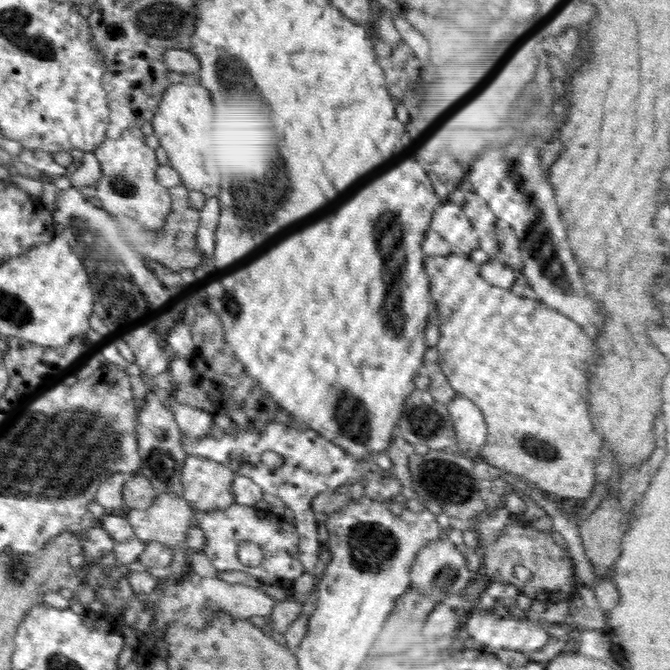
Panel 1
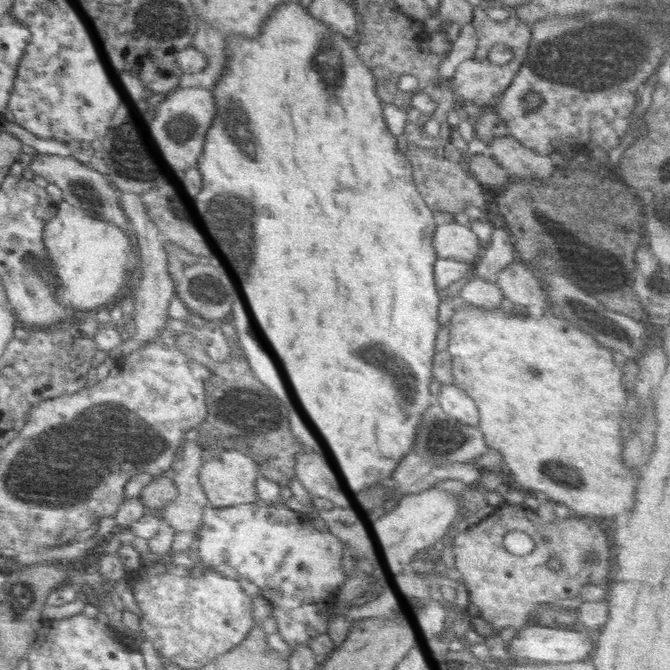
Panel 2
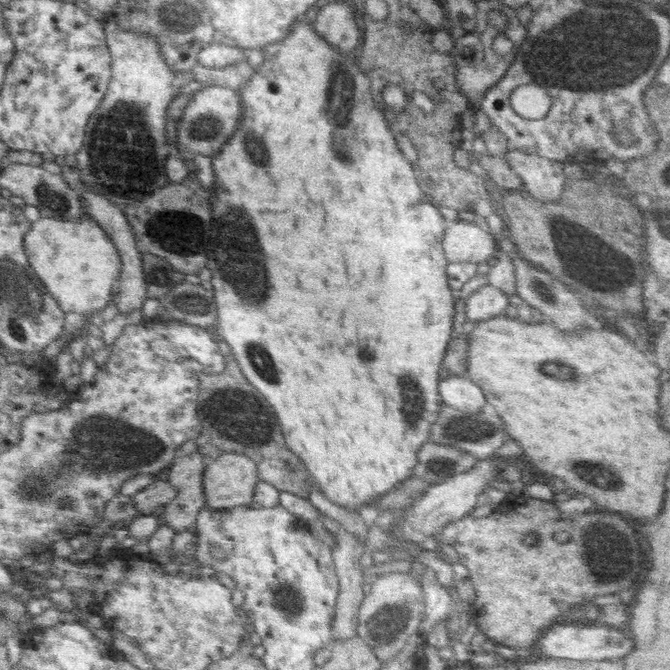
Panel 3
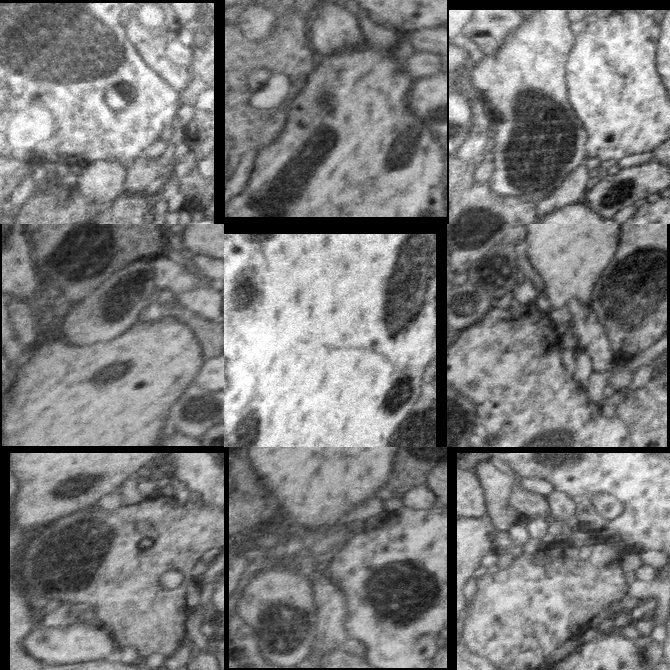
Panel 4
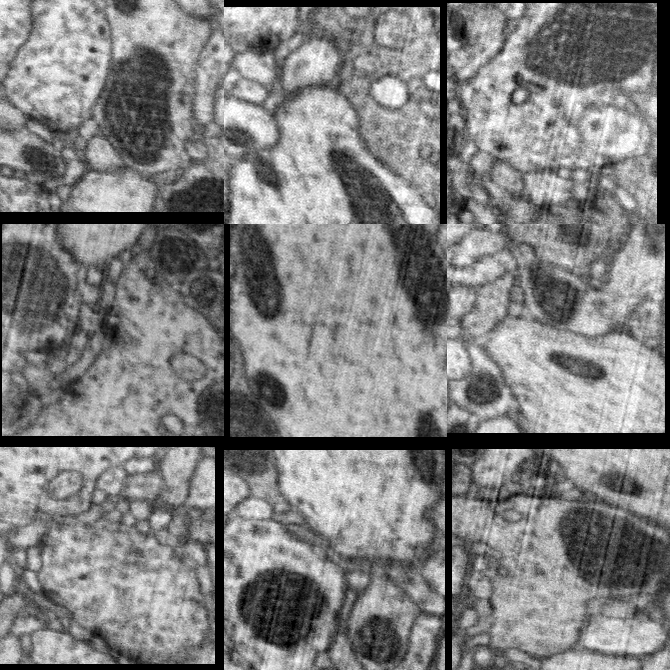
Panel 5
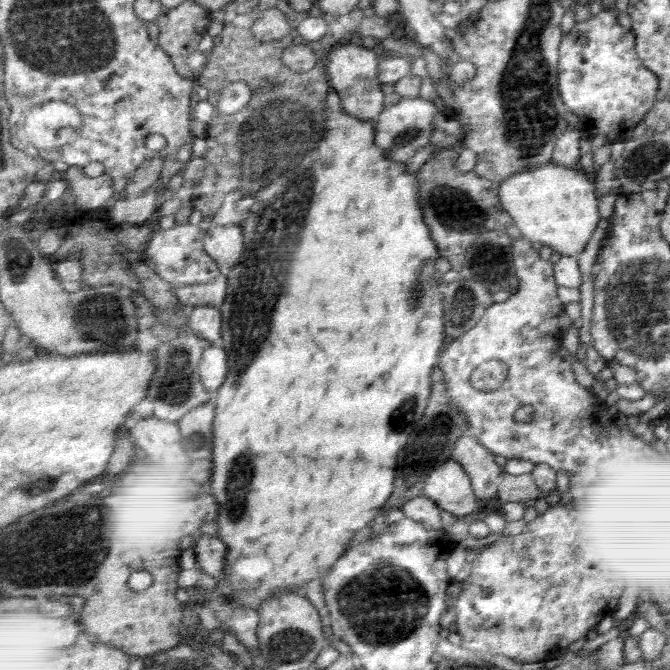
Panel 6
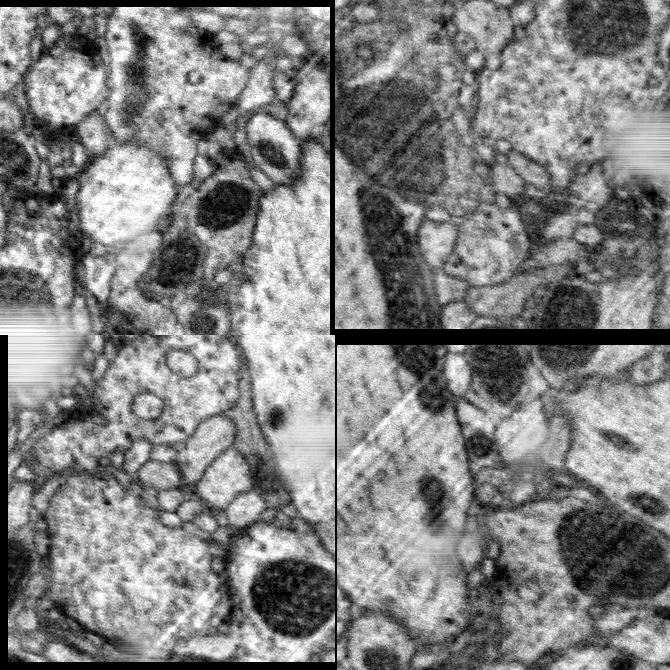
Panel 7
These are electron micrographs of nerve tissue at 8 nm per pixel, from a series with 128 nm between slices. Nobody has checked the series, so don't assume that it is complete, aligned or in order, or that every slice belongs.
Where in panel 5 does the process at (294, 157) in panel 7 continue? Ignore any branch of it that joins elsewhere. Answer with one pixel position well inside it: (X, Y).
(240, 128)

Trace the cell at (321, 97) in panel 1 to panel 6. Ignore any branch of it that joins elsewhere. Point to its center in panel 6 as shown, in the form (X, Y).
(330, 325)

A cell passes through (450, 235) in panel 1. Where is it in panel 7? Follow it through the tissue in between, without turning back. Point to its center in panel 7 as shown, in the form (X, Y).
(435, 242)

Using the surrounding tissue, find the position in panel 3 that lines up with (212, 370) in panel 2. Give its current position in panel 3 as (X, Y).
(202, 375)

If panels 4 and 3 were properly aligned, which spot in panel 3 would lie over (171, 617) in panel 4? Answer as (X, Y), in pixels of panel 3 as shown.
(491, 615)

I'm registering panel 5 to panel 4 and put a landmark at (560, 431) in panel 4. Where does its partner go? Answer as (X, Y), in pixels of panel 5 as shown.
(105, 411)

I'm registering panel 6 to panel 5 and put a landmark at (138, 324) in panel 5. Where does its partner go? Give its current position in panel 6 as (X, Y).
(532, 335)

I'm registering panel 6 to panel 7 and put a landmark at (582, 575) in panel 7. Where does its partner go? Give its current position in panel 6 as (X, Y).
(89, 566)

